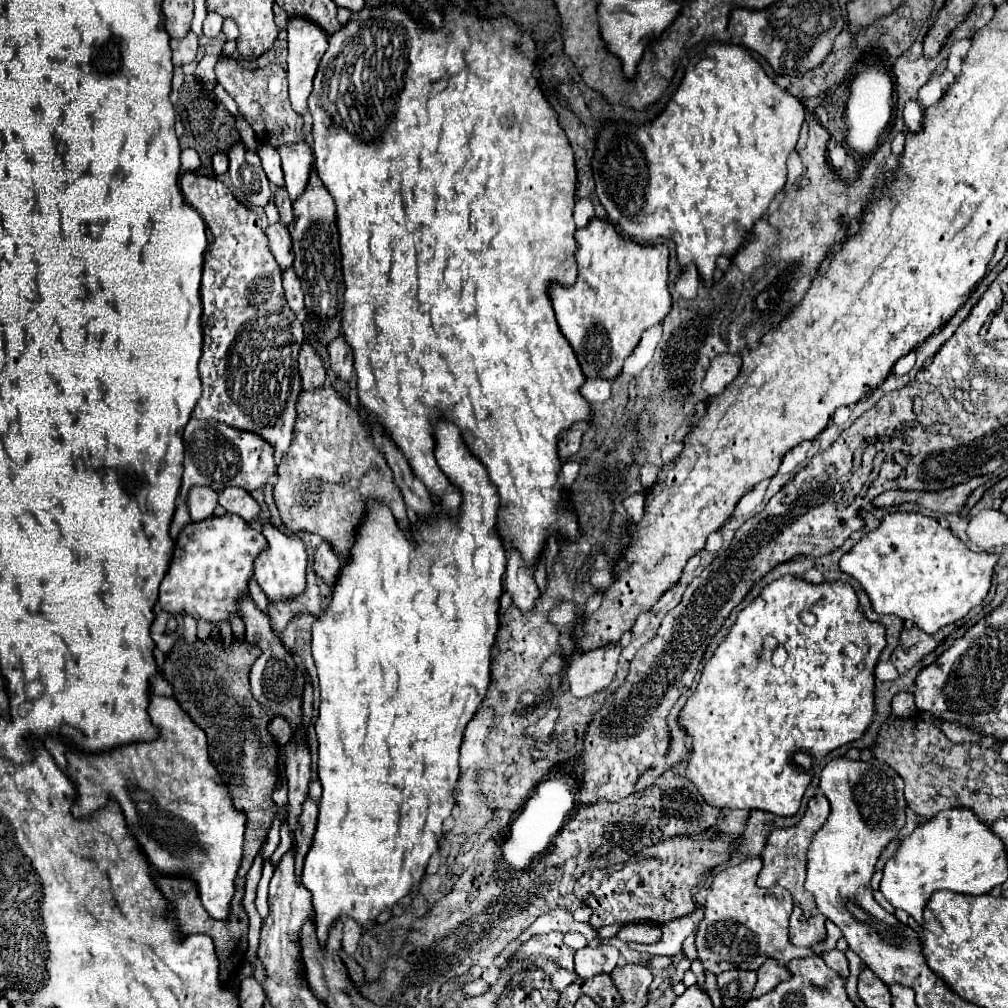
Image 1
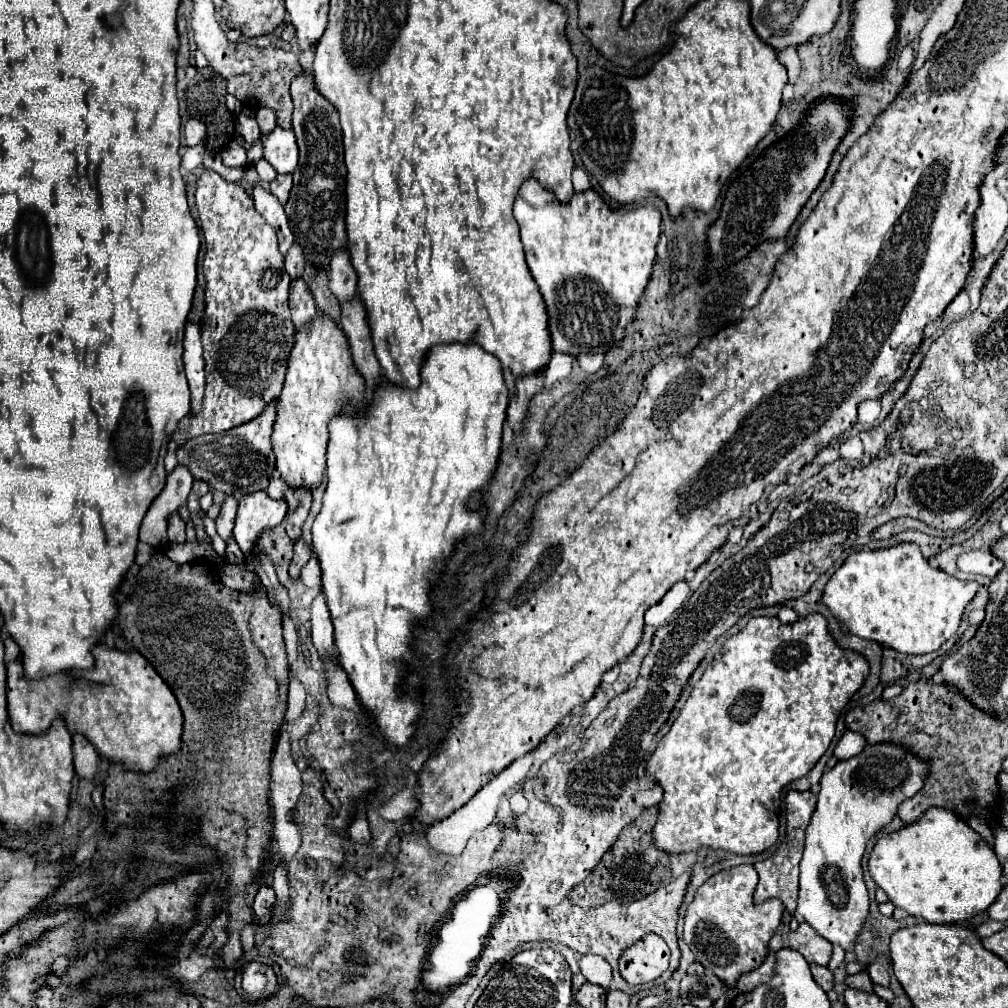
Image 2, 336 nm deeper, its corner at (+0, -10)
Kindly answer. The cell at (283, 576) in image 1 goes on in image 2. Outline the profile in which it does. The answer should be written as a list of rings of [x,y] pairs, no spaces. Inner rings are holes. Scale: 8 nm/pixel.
[[[252,492],[252,496],[242,496],[236,524],[234,524],[234,538],[244,554],[254,548],[260,534],[272,526],[278,526],[288,512],[286,500],[272,500],[266,492]]]

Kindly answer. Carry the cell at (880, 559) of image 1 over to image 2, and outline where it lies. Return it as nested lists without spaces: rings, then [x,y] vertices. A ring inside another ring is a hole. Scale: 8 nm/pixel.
[[[898,544],[894,548],[850,554],[826,584],[822,602],[836,616],[842,626],[842,632],[874,640],[900,654],[926,654],[938,650],[950,636],[956,634],[962,622],[964,608],[976,592],[976,582],[962,582],[942,572],[940,568],[930,568],[928,560],[922,558],[920,548],[916,548],[916,544]]]

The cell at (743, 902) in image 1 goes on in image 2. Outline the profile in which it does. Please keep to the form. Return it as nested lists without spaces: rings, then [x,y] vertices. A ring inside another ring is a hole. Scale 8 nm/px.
[[[752,864],[734,866],[710,876],[694,894],[684,918],[684,942],[694,952],[696,960],[716,974],[728,986],[736,986],[736,980],[744,972],[752,972],[764,962],[768,942],[776,932],[784,904],[778,898],[762,904],[752,902],[758,874]]]

